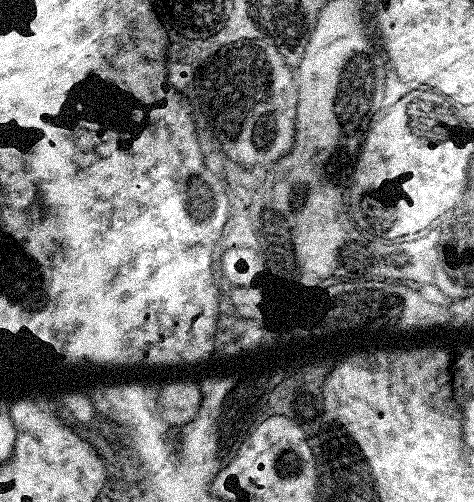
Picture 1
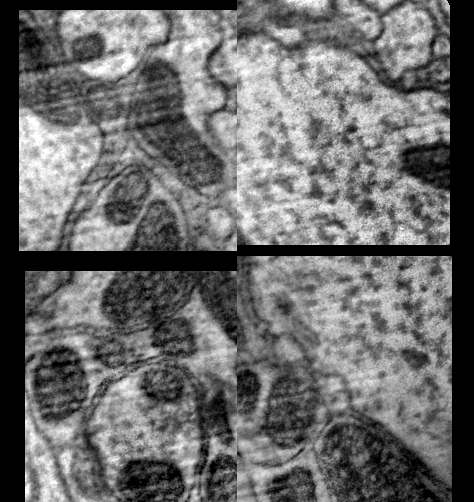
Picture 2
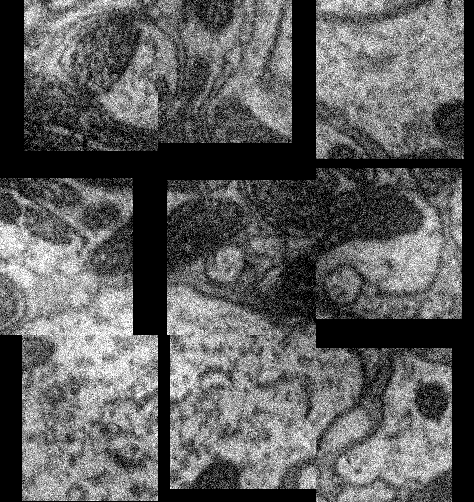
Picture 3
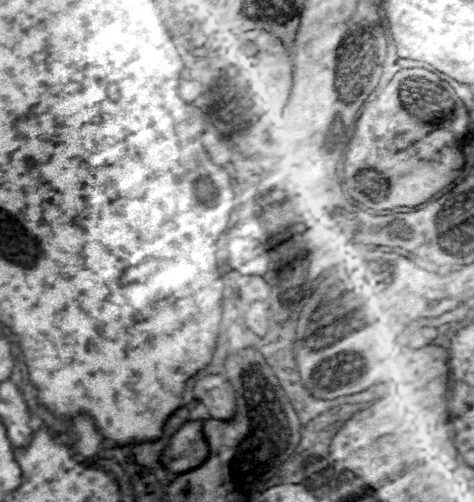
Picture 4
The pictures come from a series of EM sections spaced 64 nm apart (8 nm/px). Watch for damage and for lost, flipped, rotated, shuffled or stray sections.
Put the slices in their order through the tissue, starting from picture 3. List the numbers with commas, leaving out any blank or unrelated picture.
3, 2, 4, 1

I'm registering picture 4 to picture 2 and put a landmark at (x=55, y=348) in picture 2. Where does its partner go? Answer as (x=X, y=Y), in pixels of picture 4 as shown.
(x=451, y=262)

